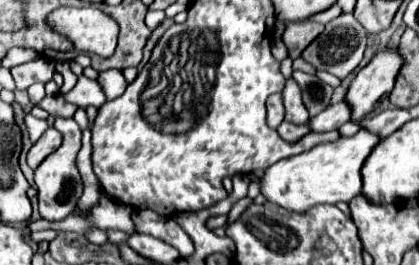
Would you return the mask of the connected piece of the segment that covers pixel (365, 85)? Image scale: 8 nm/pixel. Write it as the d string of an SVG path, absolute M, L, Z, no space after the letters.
M377 53L369 65L365 65L355 79L351 81L351 87L345 95L345 103L353 107L351 121L365 119L377 105L377 101L387 95L393 89L397 71L401 67L403 59L397 53Z

